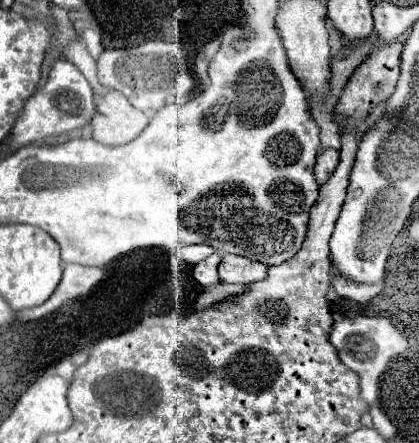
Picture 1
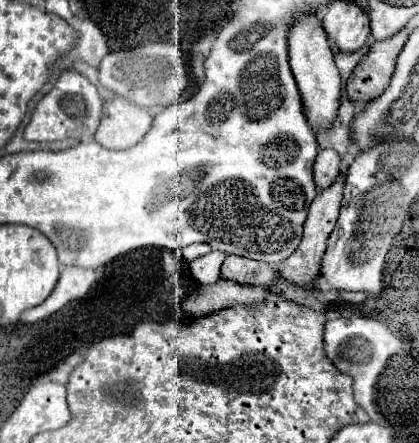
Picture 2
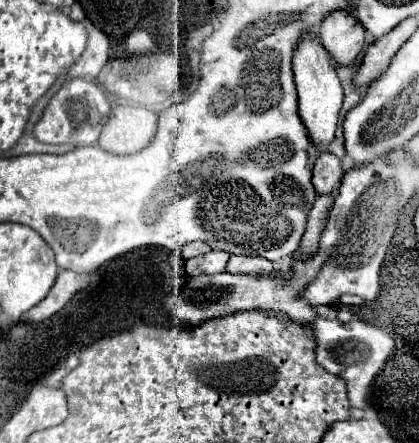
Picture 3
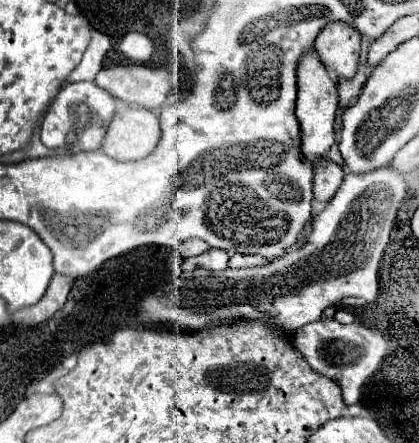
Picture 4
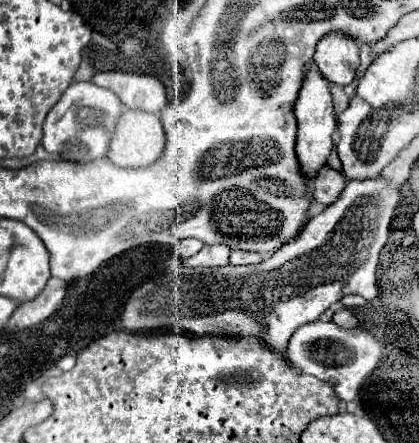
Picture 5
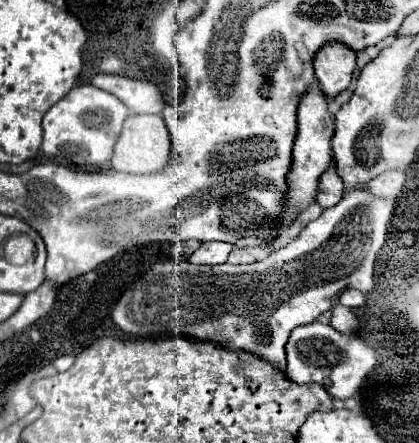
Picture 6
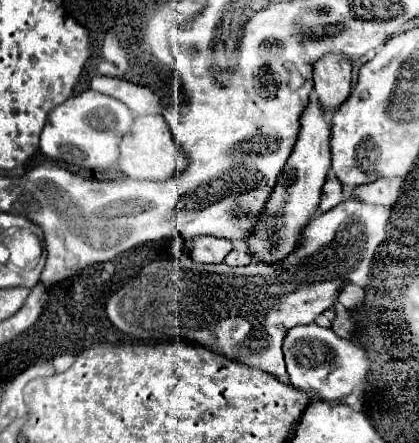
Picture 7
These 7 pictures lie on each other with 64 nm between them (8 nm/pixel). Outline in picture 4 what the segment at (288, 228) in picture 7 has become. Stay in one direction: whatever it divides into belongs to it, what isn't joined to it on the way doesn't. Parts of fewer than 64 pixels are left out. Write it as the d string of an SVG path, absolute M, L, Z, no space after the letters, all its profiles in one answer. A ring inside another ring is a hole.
M314 48L304 52L302 58L298 60L296 76L298 76L296 116L298 116L300 128L302 128L302 152L308 160L316 162L334 144L334 122L336 122L336 110L338 110L338 82L330 76L330 72L324 68L324 64L320 64L320 56L316 56Z

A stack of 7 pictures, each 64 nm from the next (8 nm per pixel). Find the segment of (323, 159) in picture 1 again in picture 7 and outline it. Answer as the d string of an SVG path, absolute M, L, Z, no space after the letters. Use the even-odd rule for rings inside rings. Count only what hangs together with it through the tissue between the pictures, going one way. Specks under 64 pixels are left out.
M328 176L326 178L326 184L324 184L324 188L322 188L322 196L320 196L320 204L318 204L318 208L322 210L322 212L326 212L326 210L332 210L336 204L340 204L344 200L344 194L342 194L342 184L340 184L340 180L336 180L336 176Z

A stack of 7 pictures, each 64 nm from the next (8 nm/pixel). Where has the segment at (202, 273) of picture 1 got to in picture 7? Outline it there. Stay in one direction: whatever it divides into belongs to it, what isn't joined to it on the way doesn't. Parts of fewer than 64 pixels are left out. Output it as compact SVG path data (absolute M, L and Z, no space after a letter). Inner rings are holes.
M200 236L192 240L192 252L190 258L204 264L220 264L232 250L232 242L224 238L212 238L212 236Z

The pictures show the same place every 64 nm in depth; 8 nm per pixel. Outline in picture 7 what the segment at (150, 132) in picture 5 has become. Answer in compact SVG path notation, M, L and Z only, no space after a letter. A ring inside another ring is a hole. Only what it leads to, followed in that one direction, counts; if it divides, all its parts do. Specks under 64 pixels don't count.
M136 116L132 130L120 142L118 168L122 174L136 180L166 180L188 164L182 150L176 146L170 128L162 116Z

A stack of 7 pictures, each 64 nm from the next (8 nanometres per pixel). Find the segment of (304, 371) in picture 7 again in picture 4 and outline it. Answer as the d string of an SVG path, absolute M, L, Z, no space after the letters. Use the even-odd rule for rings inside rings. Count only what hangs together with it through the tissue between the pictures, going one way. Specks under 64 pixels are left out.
M328 318L302 326L294 334L294 342L296 342L296 348L304 354L304 358L316 372L320 372L340 384L344 402L348 406L352 404L352 400L360 402L364 384L380 368L380 364L388 352L388 342L378 330L366 328L360 322L340 324L340 322L328 320Z

